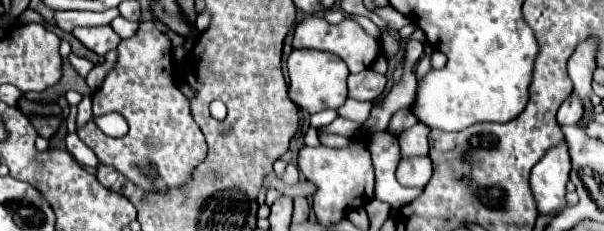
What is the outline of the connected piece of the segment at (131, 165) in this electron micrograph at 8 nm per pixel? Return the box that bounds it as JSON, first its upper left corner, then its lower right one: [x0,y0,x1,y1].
[78,22,206,190]

